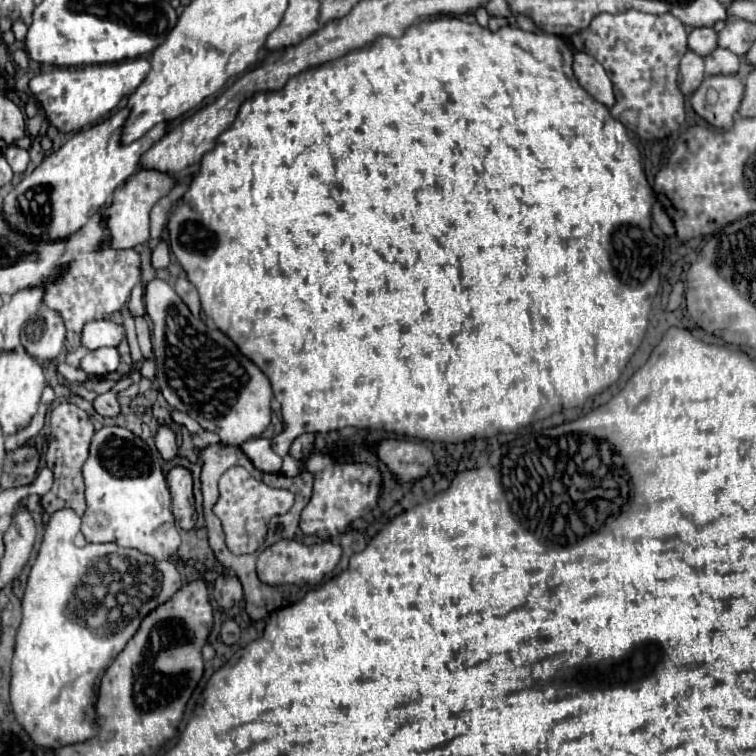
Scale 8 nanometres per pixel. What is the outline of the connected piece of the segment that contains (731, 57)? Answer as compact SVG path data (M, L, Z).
M716 47L706 59L706 75L714 75L714 73L736 73L738 71L738 55L732 53L730 49L724 47Z

